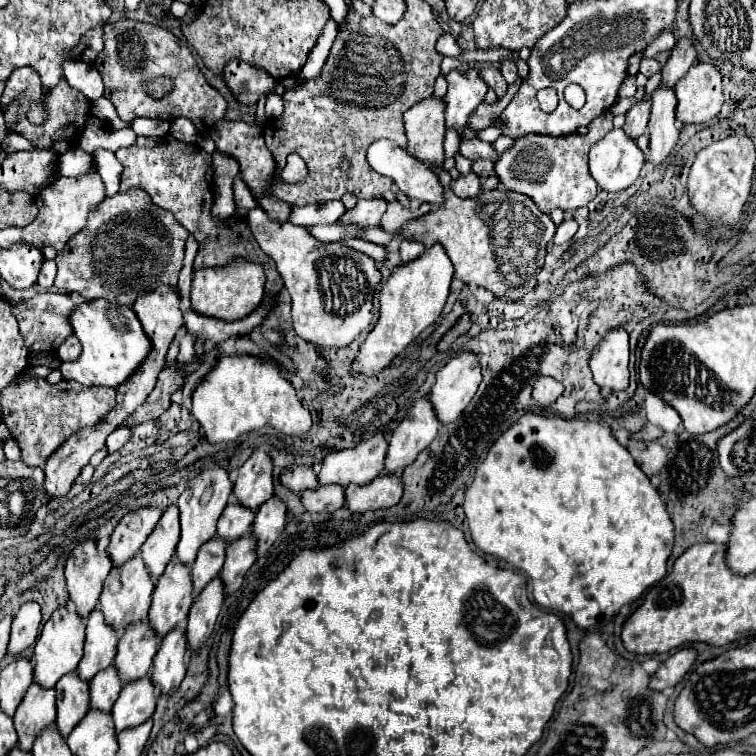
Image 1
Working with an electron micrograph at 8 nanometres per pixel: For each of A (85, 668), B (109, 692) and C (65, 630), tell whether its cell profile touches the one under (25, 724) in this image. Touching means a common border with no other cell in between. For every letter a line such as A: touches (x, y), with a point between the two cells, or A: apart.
A: apart
B: apart
C: touches (42, 686)

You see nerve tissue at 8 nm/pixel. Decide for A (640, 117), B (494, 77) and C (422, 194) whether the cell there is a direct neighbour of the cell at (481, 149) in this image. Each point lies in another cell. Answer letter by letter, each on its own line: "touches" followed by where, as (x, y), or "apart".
A: apart
B: apart
C: apart

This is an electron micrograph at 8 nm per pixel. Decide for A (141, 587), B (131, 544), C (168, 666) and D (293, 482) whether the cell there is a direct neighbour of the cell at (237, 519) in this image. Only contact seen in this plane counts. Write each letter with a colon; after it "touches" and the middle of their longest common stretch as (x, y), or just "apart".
A: apart
B: apart
C: apart
D: apart

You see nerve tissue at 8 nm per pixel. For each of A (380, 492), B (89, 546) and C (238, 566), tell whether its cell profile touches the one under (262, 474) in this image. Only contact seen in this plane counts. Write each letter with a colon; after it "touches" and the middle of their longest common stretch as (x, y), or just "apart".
A: apart
B: apart
C: apart

